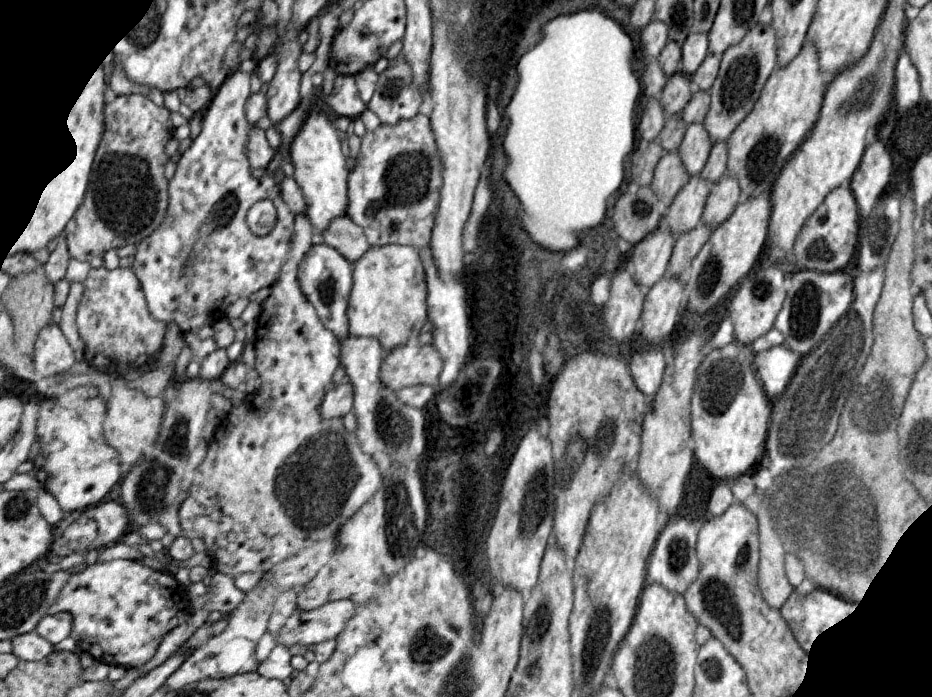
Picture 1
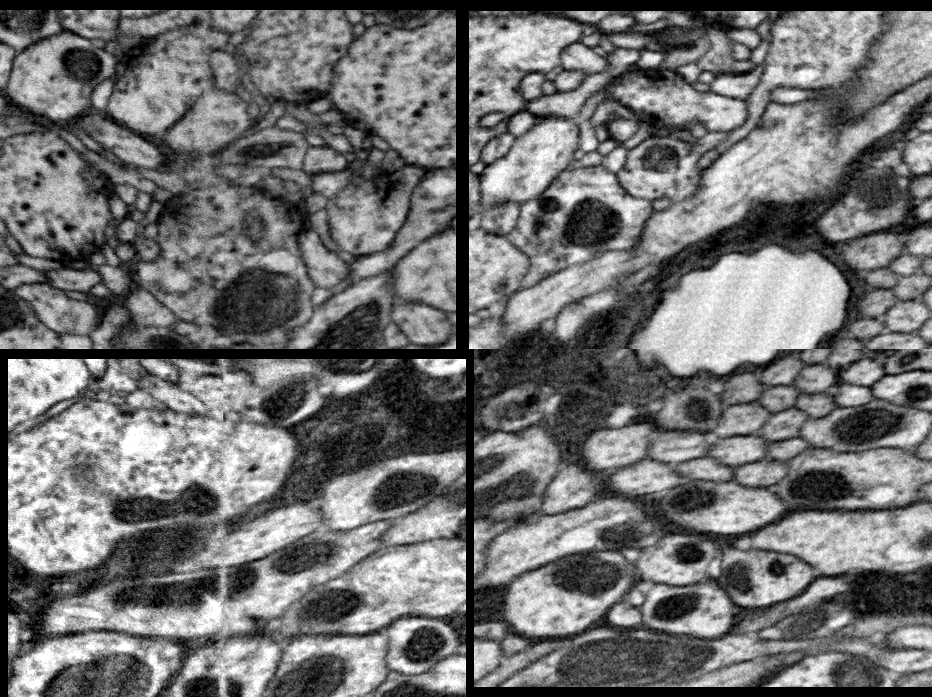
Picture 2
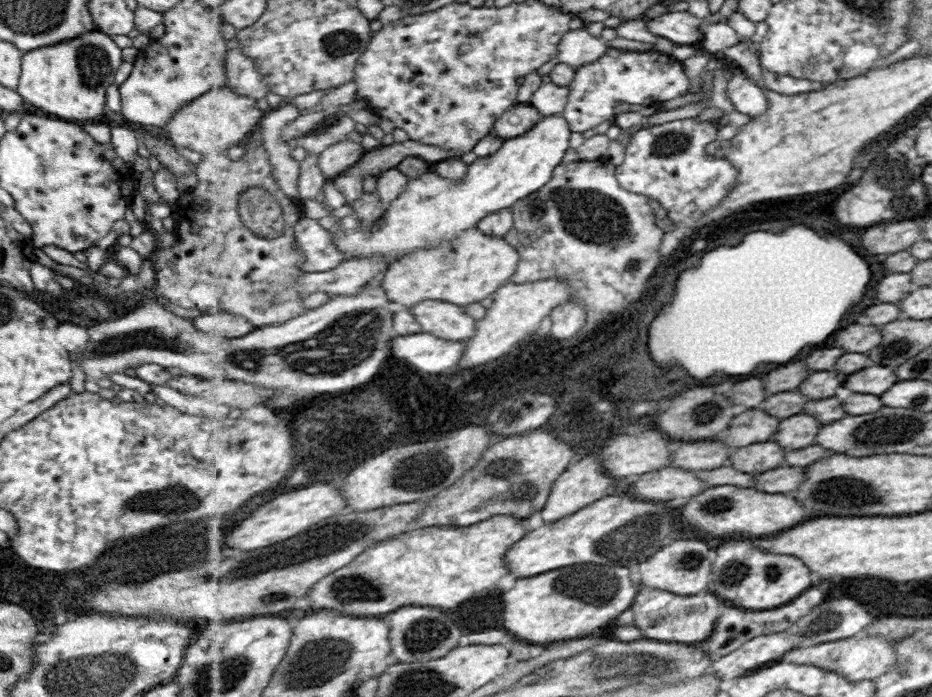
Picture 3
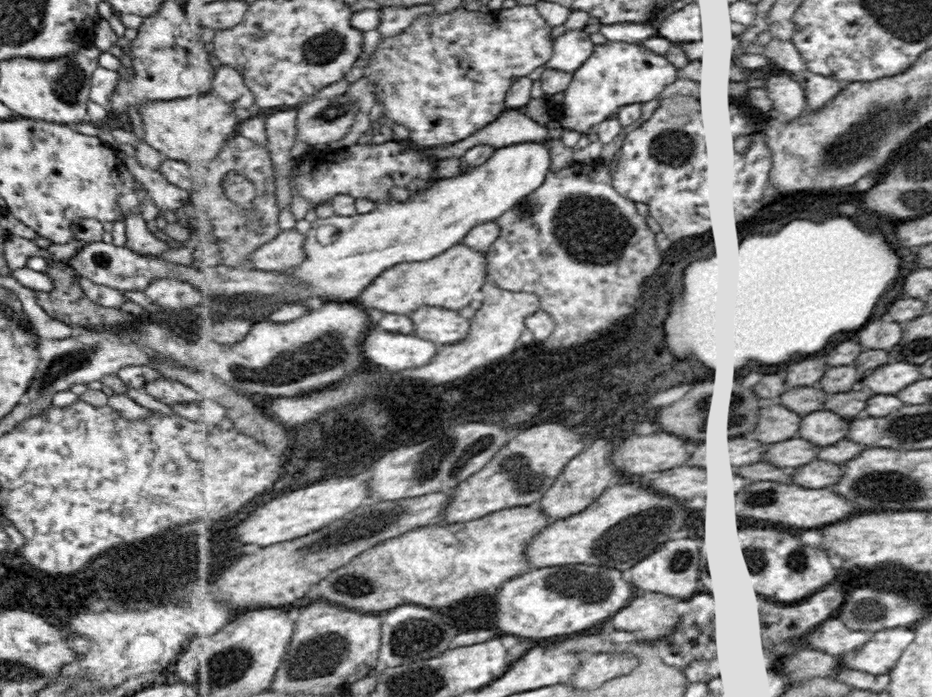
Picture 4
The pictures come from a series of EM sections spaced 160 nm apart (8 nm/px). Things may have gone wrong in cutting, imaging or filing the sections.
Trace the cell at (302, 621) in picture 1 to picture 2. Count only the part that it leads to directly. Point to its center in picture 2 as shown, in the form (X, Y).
(172, 396)

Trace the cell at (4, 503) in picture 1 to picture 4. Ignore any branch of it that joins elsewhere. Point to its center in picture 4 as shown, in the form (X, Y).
(53, 91)

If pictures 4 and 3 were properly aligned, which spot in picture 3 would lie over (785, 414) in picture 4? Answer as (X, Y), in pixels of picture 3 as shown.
(778, 415)

